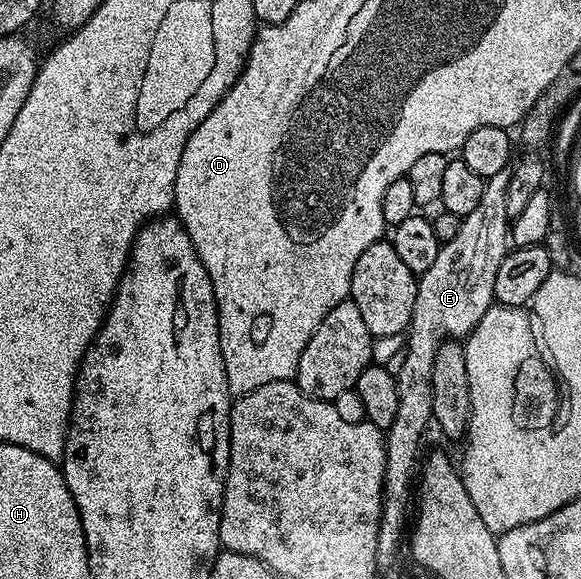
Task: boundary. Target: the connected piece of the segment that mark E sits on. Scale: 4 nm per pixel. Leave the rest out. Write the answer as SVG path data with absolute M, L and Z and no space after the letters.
M502 172L485 180L482 199L478 203L478 207L474 207L474 211L470 211L470 215L463 217L454 239L441 244L438 259L434 259L434 267L430 267L430 271L419 274L416 282L412 324L406 333L404 359L401 370L394 374L398 387L398 415L394 415L394 423L390 423L384 438L382 509L385 514L405 511L408 487L411 483L413 486L414 474L417 472L418 462L422 457L420 440L423 439L428 425L430 429L433 424L432 364L438 347L449 339L467 338L473 327L482 319L482 315L486 315L486 311L491 309L494 304L494 275L498 275L498 267L502 267L502 259L510 252L510 218L506 211L508 179L509 174Z

